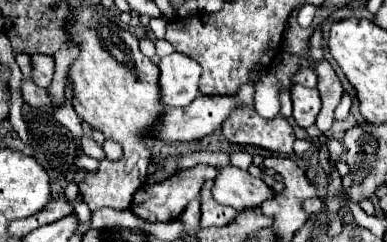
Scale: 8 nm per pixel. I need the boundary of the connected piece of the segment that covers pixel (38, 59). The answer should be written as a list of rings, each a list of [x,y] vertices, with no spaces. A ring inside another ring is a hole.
[[[31,54],[33,60],[33,82],[41,88],[49,88],[51,80],[53,80],[53,58],[45,56],[45,54]]]

